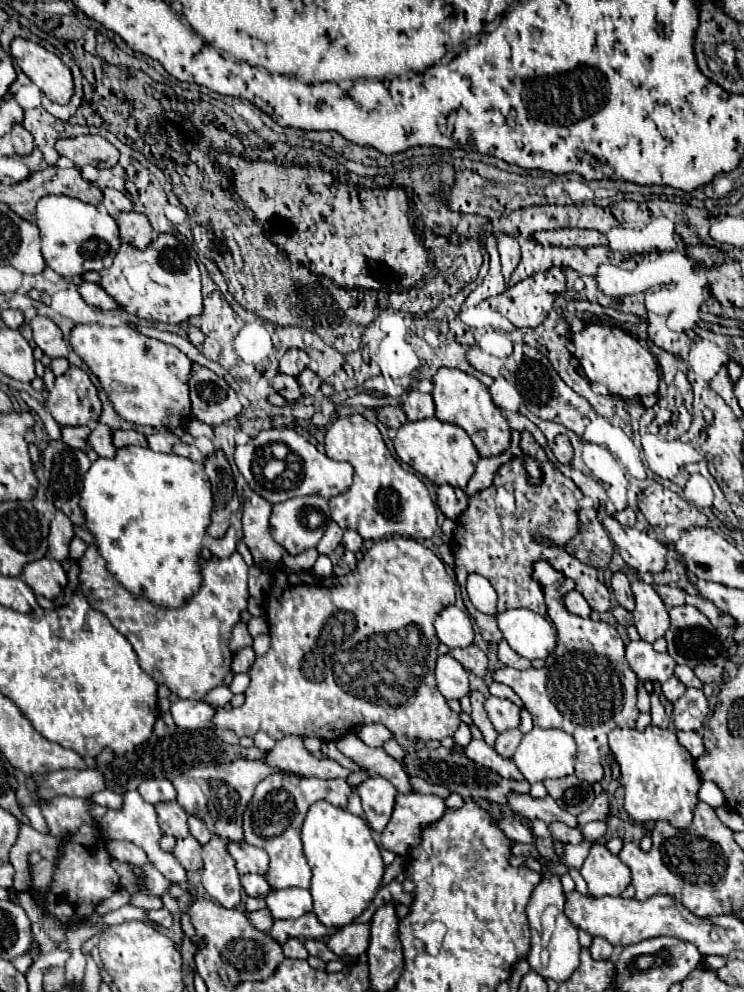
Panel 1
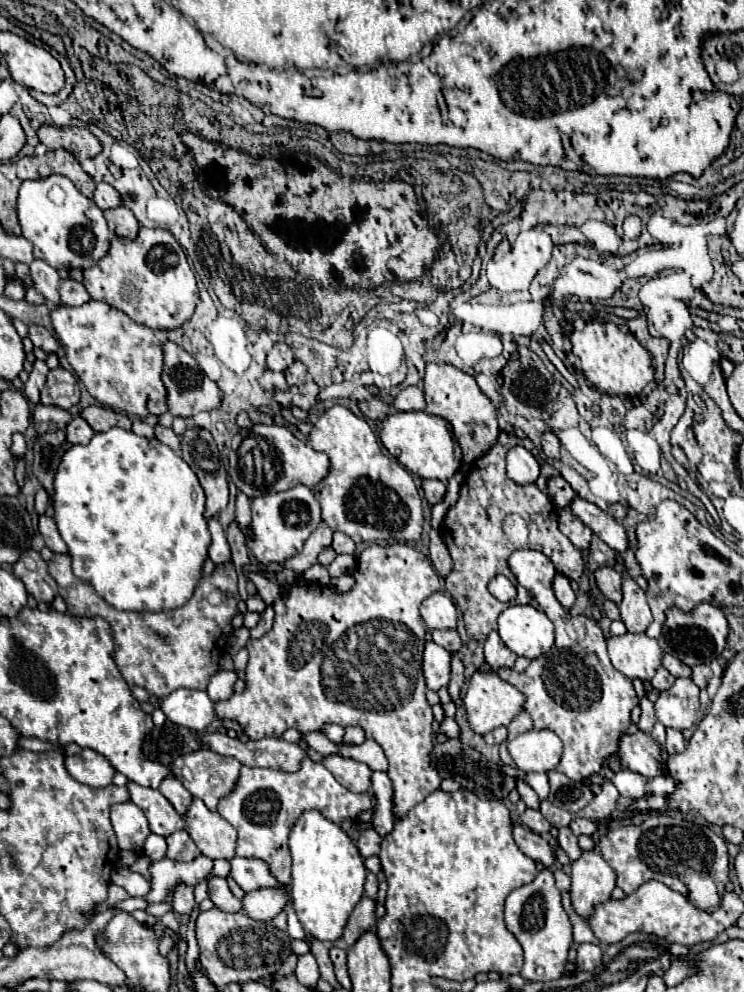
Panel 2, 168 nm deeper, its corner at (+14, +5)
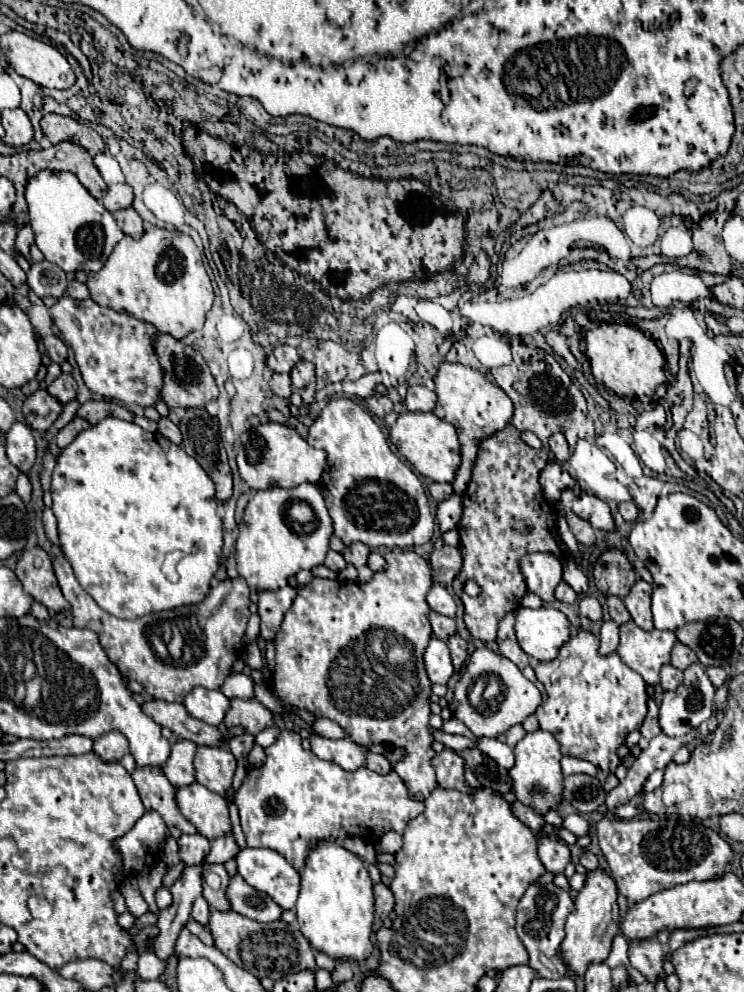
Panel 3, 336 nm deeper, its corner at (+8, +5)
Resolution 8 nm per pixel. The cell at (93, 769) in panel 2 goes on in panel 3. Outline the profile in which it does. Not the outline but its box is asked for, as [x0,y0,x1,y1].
[94,732,128,760]

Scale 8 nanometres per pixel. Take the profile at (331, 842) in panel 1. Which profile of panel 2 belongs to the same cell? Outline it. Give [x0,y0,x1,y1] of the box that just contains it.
[288,810,366,942]

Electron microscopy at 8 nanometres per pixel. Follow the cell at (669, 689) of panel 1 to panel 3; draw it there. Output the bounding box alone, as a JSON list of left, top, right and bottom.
[660,664,682,690]

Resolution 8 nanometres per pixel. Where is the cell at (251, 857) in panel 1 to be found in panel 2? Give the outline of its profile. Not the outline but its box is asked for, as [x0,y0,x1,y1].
[186,800,236,860]

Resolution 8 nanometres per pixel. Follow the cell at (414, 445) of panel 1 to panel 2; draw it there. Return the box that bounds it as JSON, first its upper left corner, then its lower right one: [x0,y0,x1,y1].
[380,412,460,482]

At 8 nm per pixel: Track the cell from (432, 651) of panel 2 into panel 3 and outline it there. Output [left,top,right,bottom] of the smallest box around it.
[424,638,454,684]

